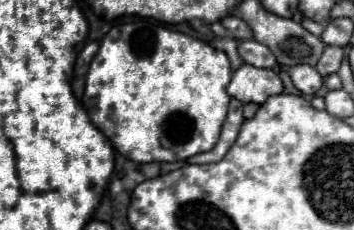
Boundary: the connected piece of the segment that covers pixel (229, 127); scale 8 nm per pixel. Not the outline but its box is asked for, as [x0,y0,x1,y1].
[189,99,243,163]

